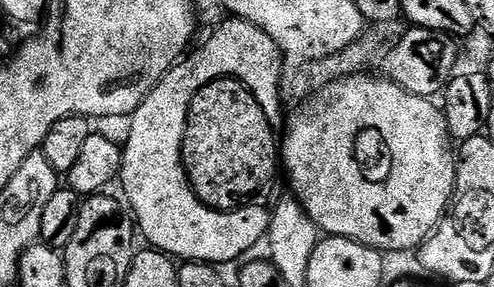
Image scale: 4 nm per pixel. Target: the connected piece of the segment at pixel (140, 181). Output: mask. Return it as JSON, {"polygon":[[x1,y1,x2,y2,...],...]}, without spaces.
{"polygon":[[233,17,225,19,225,23,218,24,217,27,201,41,200,47,199,43,198,45,193,46,191,50,185,54,184,58,180,60,180,62,175,63,175,65,173,65,172,68,170,68,170,70,166,72,161,79,159,79,159,81,152,86,152,91,142,101,142,105,138,105,138,109,132,112,130,116,130,122,132,122,132,124,128,127,128,140,123,140,122,143,122,158,120,160,120,174,118,176,119,186,124,186,125,196,123,195,123,198,126,200,126,203,126,198,128,198,129,204,127,203,127,206,130,208,131,214,134,216,135,226,138,228,139,234,141,231,141,233,148,238,147,246,149,248,162,251,165,255,171,255,180,261,211,263,213,265,225,265,224,263,232,263,239,257,239,255,245,254,244,256,247,256,249,253,252,253,247,253,247,251,254,250,259,243,261,246,261,244,265,242,268,230,270,229,270,217,272,216,272,213,267,206,265,208,252,207,253,205,243,205,232,211,216,211,214,208,206,206,192,191,191,181,188,179,188,175,184,171,182,153,183,135,186,133,187,113,190,109,192,95,198,93,203,86,210,85,210,83,214,82,216,79,237,79,241,81,241,83,245,84,253,93,261,93,260,91,264,91,264,95,262,94,262,104,264,106,265,115,271,124,279,124,278,121,280,119,280,71,282,72,282,54,280,52,279,45,276,44,275,41,262,30,262,28,256,28,254,25,246,22,246,20]]}

